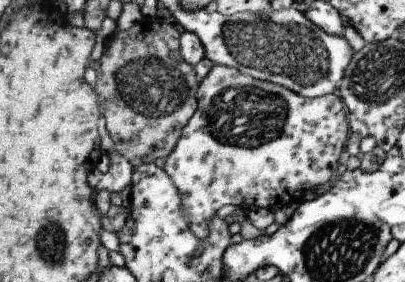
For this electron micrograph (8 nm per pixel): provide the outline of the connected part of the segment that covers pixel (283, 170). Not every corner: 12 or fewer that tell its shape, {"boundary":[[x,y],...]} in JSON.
{"boundary":[[215,64],[163,169],[192,232],[330,181],[350,129]]}

